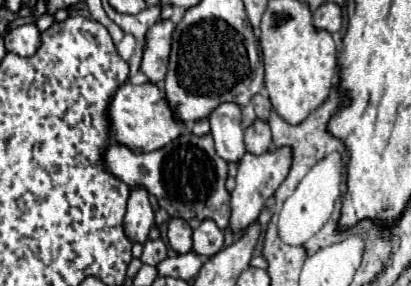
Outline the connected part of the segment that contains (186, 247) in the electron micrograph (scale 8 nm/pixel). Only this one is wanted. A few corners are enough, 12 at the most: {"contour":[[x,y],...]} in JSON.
{"contour":[[180,217],[168,223],[168,241],[176,253],[192,249],[190,225]]}

